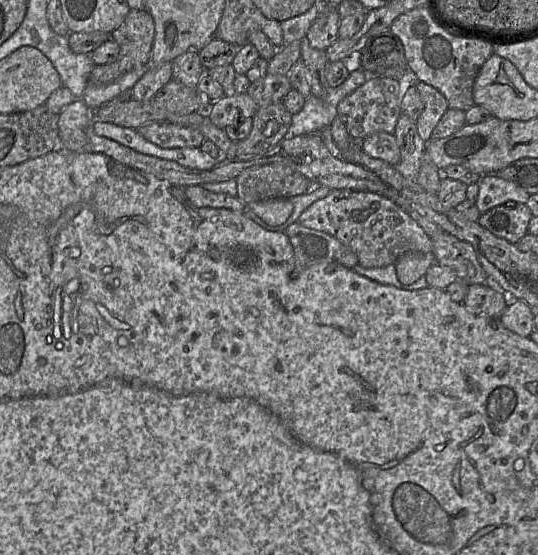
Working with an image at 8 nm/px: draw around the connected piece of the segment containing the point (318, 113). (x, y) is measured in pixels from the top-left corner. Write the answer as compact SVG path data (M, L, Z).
M354 69L349 77L336 88L327 88L321 97L310 95L302 110L292 115L291 126L286 138L319 132L329 127L338 116L338 104L345 97L355 91L367 81L366 73L361 69Z

